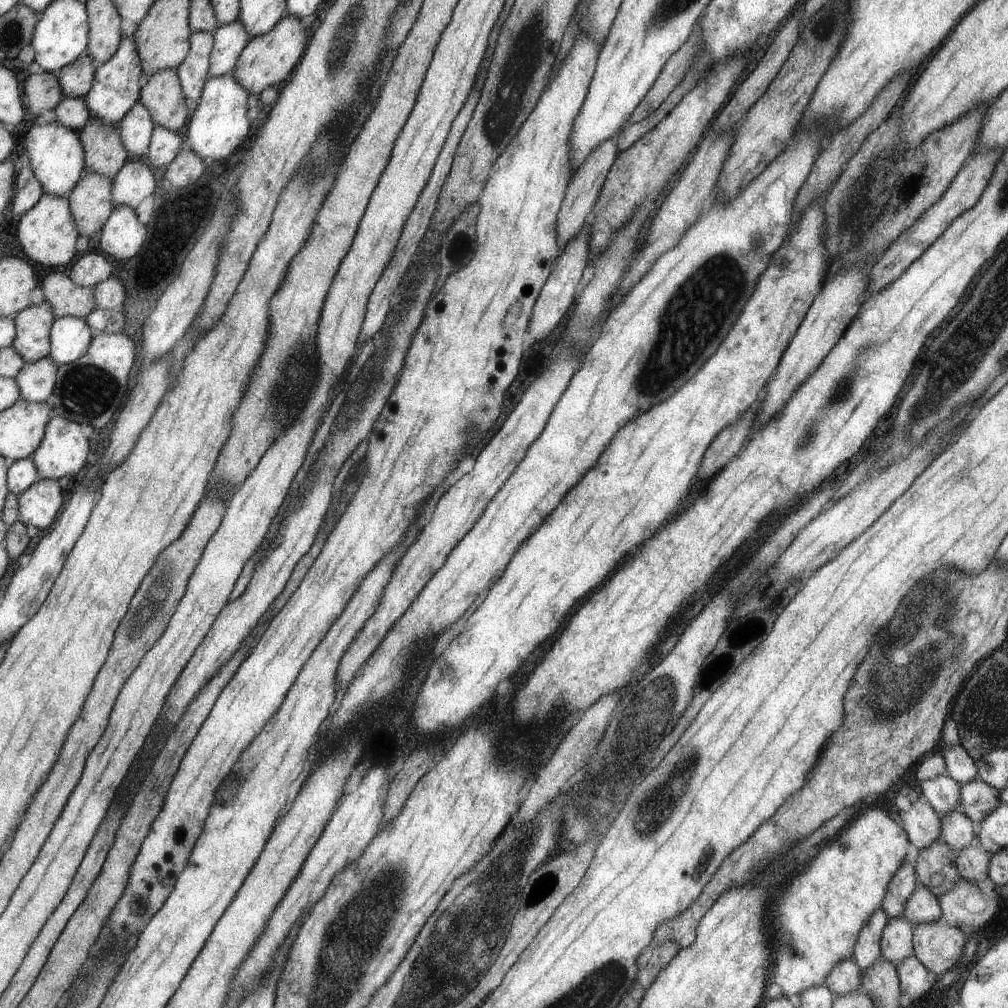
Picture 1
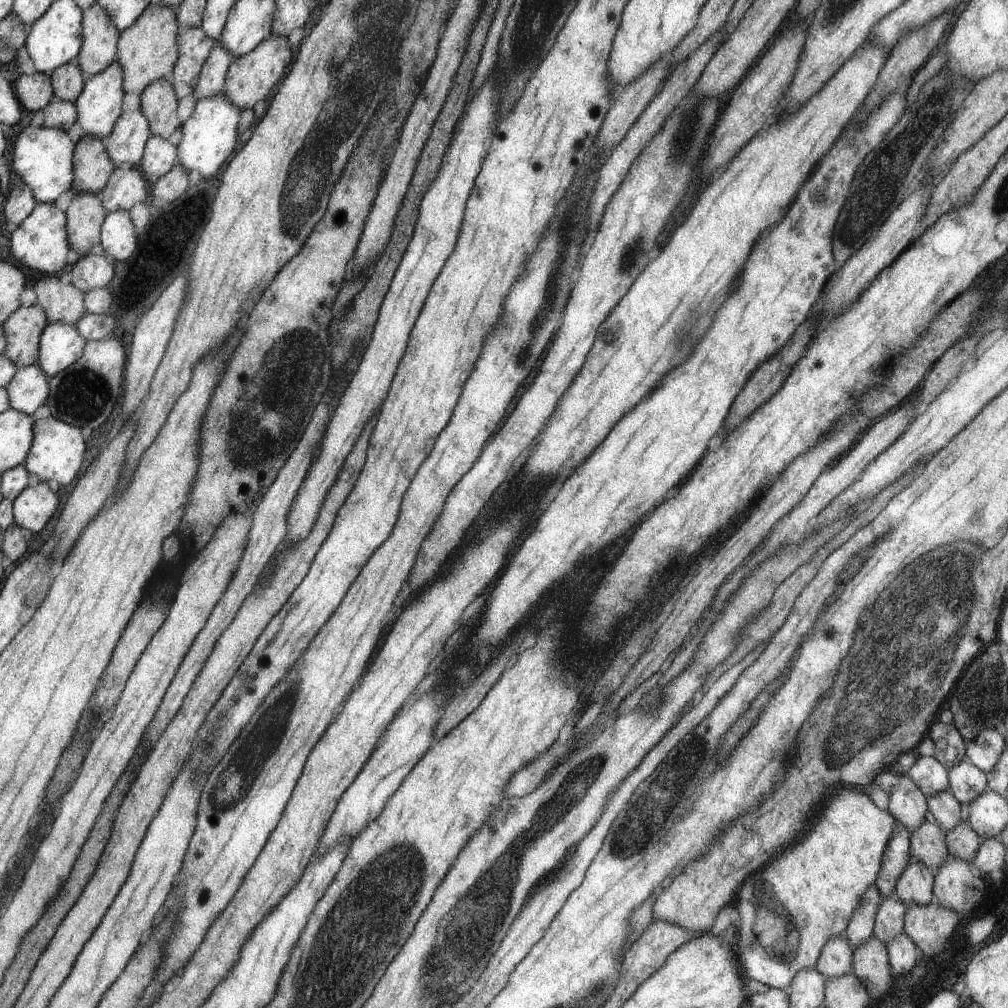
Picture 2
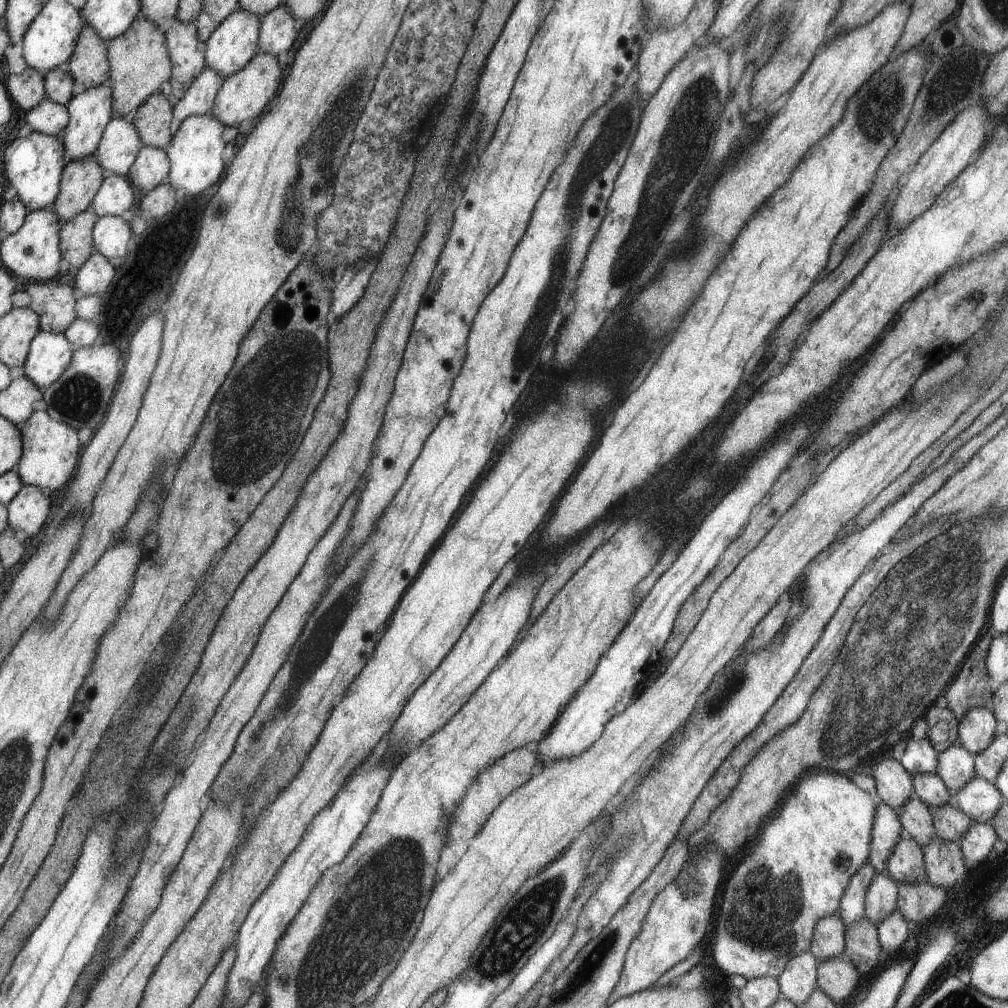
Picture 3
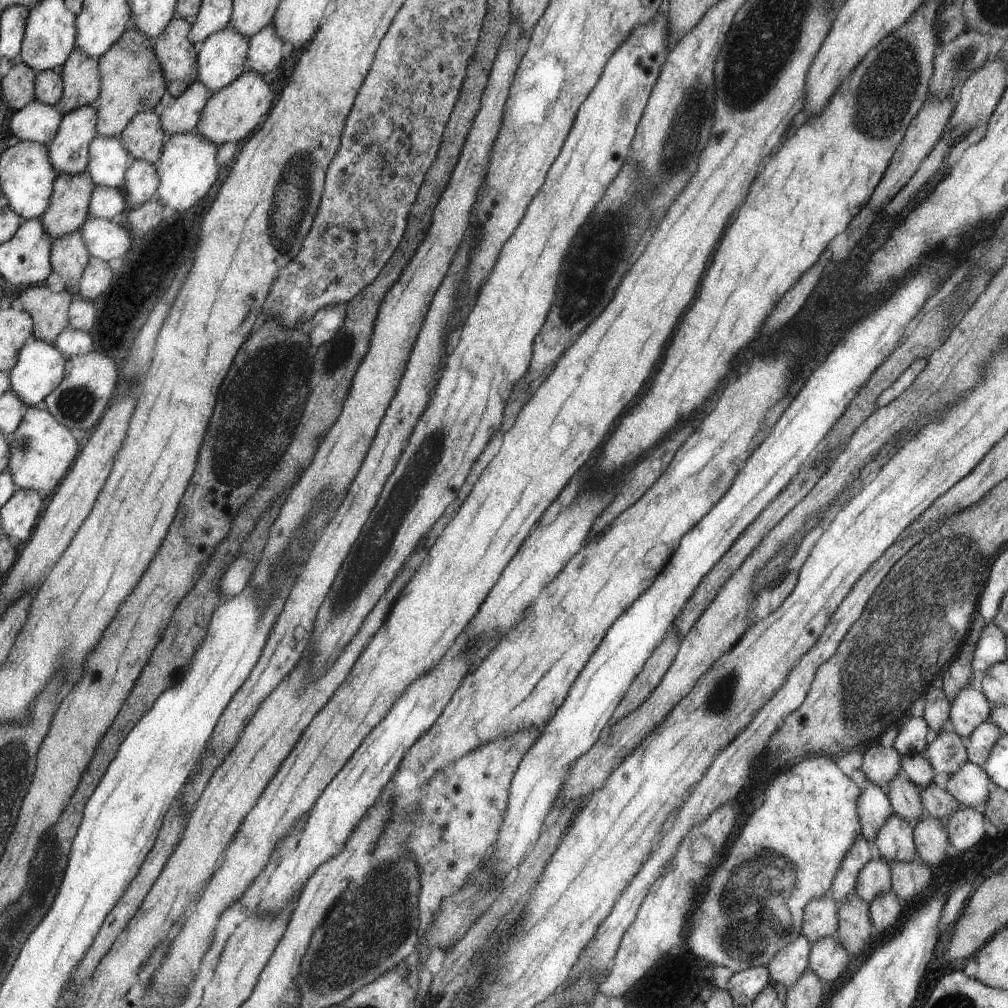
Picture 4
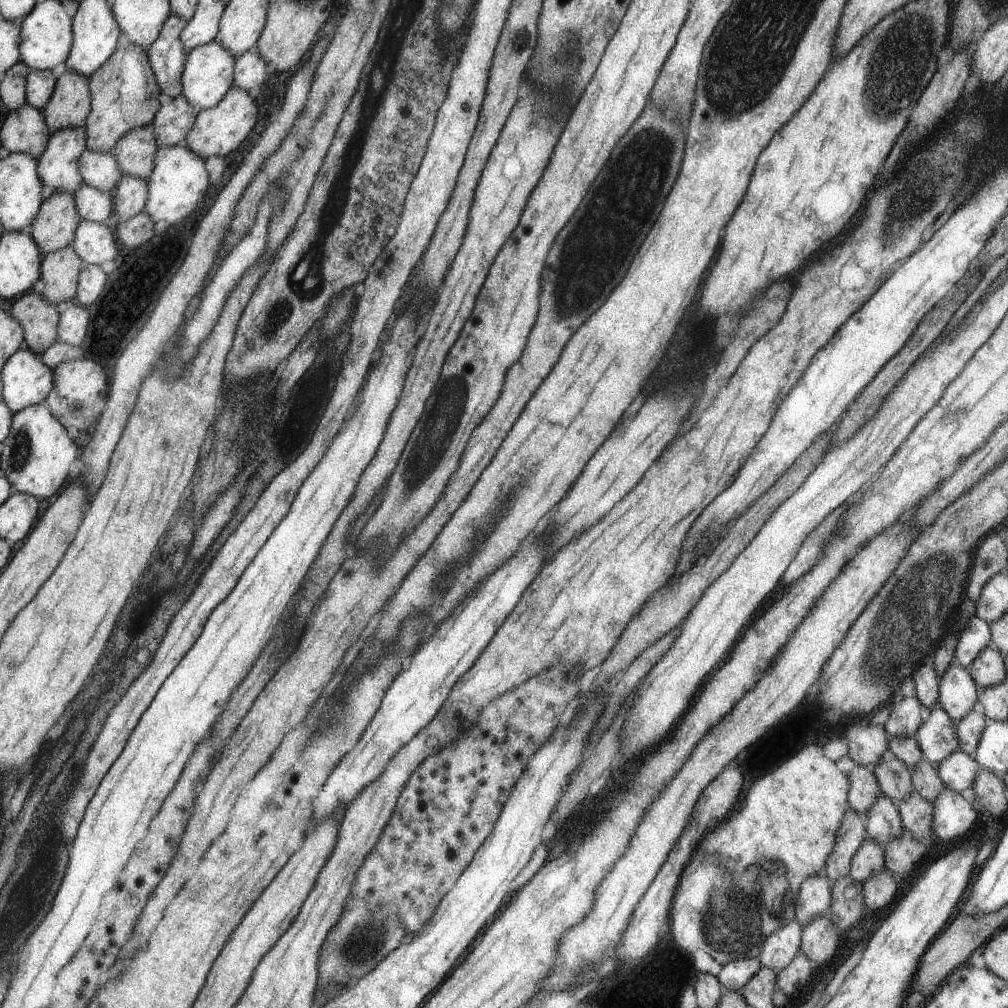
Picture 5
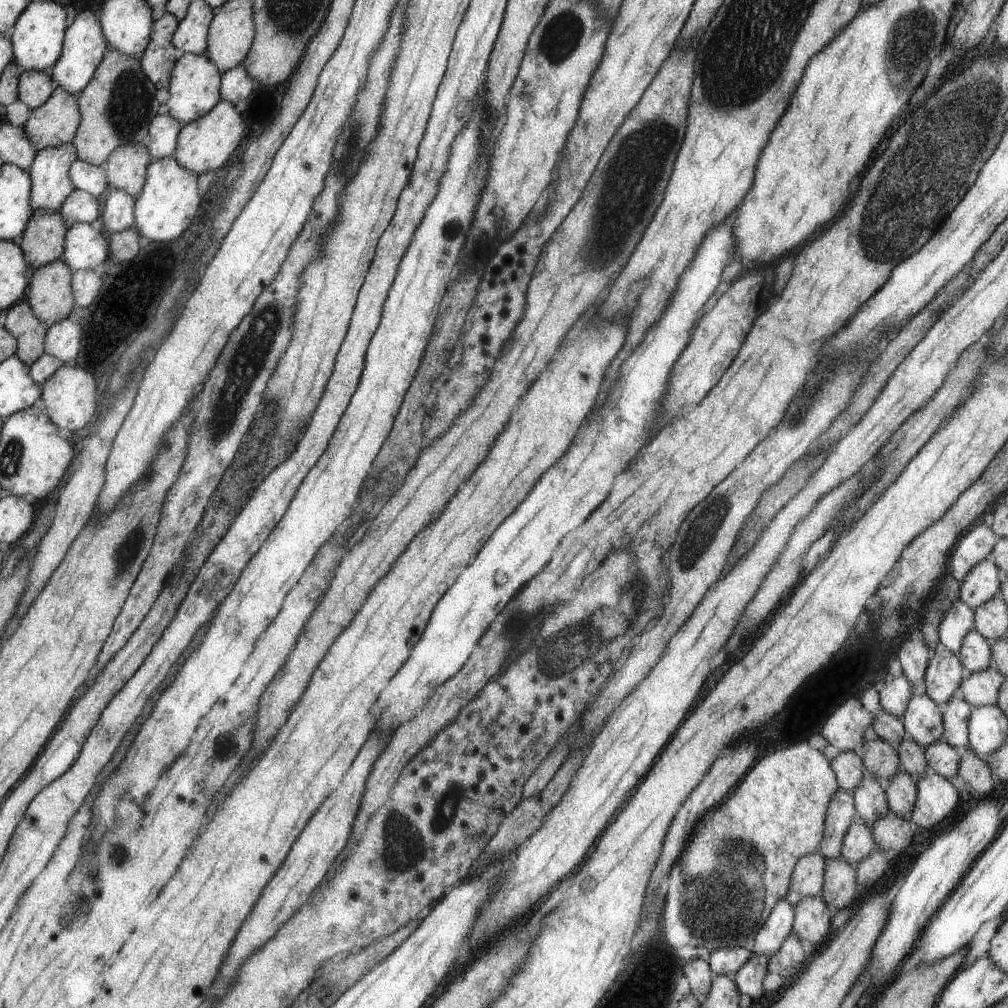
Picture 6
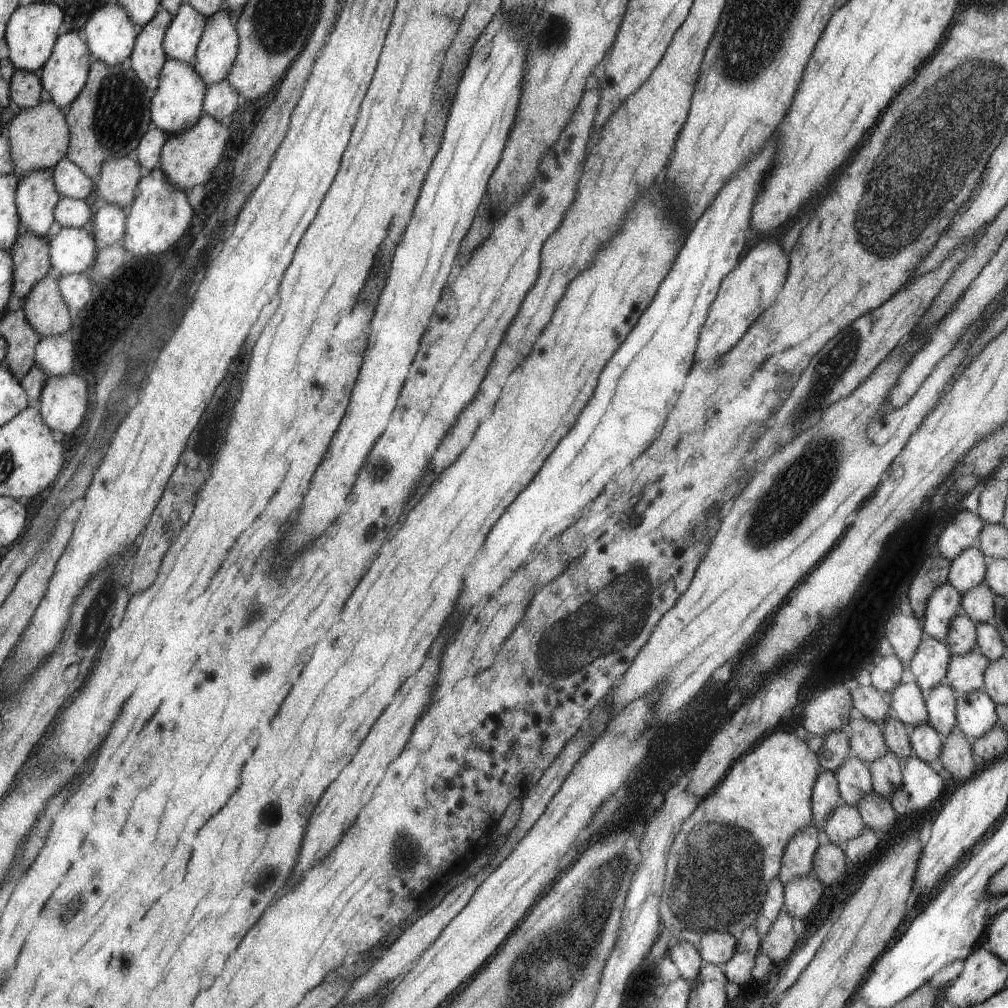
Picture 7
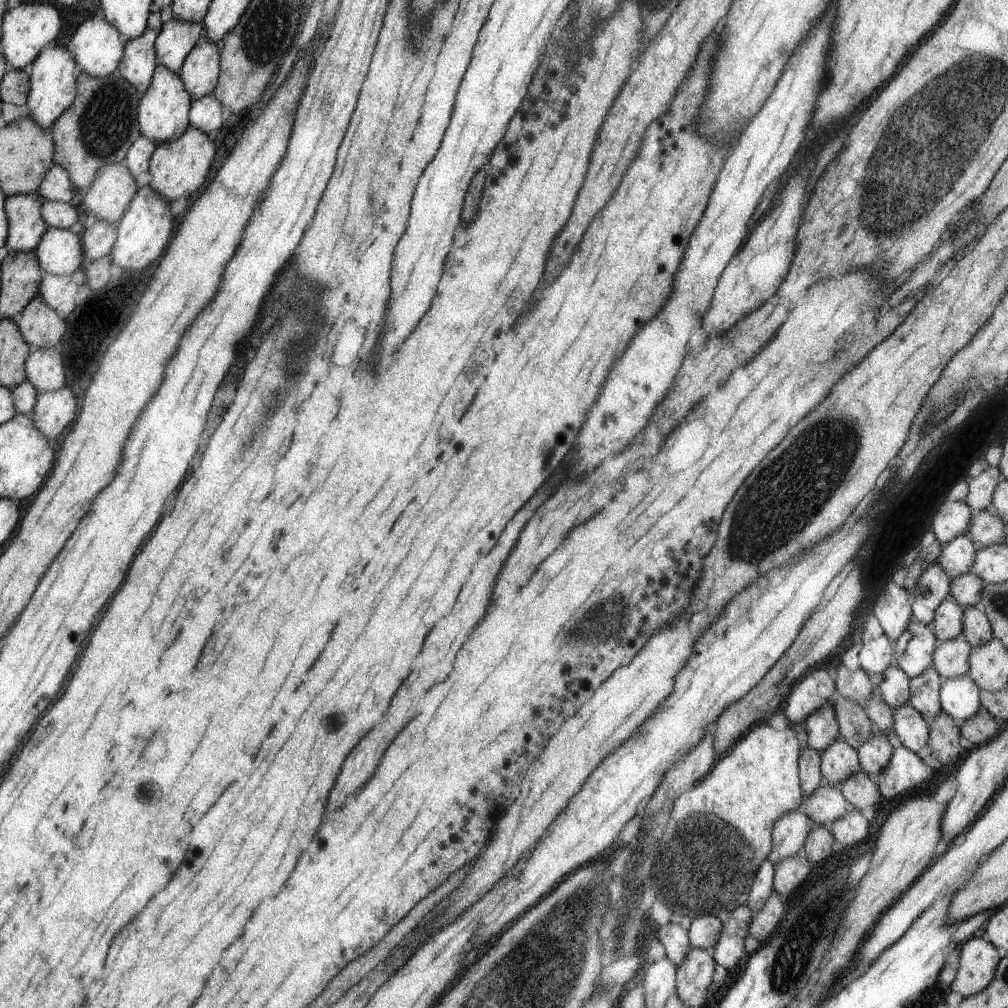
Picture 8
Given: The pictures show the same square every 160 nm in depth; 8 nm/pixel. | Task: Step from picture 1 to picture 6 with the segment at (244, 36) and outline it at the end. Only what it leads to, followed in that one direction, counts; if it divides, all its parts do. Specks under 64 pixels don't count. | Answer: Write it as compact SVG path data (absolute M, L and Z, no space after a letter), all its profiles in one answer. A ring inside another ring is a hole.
M166 111L153 119L146 142L150 156L154 159L172 157L177 147L179 132L183 126L184 124Z

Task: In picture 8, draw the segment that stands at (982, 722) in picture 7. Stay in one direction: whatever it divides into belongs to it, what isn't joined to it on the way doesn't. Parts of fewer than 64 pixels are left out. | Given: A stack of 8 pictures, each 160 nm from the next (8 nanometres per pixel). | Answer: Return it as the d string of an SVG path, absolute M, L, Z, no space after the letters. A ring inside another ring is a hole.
M968 676L946 678L940 686L940 706L957 724L962 726L966 720L974 718L980 704L980 689Z

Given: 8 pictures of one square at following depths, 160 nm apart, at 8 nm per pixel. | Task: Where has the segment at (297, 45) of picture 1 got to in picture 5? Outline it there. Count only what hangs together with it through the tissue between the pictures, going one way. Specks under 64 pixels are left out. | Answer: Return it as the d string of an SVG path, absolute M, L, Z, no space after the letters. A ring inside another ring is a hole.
M232 87L216 107L198 113L192 130L187 134L186 147L193 149L203 159L209 156L226 156L248 138L256 122L258 122L256 98L252 100L252 95L246 89Z

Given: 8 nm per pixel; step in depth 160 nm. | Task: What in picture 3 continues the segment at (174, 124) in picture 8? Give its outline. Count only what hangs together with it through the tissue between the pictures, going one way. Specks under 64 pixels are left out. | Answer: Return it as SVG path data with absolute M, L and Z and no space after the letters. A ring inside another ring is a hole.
M242 8L234 11L205 41L205 59L208 61L208 66L218 71L223 78L238 74L249 64L254 55L260 52L260 45L258 44L260 32L261 19L258 16Z

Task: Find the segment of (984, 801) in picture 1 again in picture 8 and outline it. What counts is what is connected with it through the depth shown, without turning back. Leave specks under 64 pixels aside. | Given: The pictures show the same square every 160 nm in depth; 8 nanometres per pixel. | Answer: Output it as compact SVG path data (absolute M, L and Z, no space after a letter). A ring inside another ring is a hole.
M896 664L888 666L882 672L878 689L883 700L892 709L898 708L910 700L910 679Z

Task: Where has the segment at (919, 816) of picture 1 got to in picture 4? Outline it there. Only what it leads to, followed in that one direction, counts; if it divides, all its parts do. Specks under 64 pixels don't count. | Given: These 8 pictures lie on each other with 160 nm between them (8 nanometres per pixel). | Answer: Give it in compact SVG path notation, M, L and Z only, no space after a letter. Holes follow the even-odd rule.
M878 742L867 744L861 751L862 772L873 784L887 792L890 780L901 773L901 754L894 747L886 748Z

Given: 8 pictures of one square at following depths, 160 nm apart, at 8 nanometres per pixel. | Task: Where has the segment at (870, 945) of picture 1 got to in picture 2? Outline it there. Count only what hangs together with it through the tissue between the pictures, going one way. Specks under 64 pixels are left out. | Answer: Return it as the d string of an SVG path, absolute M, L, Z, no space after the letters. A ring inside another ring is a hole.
M874 885L862 895L859 907L853 912L848 928L844 932L844 938L852 948L857 949L873 935L875 918L882 901L883 898Z

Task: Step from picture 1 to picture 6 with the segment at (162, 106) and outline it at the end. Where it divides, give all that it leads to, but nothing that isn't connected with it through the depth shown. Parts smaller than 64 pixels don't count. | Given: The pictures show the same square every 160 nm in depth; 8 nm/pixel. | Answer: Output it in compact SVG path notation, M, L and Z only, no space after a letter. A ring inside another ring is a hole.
M146 143L118 147L104 163L110 188L125 190L137 199L145 187L149 164L153 159Z

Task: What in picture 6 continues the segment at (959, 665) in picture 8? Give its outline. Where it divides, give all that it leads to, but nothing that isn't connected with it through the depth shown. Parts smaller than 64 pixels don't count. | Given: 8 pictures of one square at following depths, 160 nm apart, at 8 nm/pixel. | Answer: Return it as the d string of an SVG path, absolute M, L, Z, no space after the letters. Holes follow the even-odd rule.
M988 667L977 673L967 675L960 683L960 688L954 693L954 697L965 700L974 708L997 706L998 693L1004 679L998 669Z

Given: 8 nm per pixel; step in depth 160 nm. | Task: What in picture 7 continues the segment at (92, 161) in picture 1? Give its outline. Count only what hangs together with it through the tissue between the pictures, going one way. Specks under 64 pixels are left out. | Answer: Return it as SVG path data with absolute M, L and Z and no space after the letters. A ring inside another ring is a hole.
M28 229L20 230L17 242L9 251L16 265L13 274L14 294L24 298L40 280L53 271L49 248L50 243L46 237Z

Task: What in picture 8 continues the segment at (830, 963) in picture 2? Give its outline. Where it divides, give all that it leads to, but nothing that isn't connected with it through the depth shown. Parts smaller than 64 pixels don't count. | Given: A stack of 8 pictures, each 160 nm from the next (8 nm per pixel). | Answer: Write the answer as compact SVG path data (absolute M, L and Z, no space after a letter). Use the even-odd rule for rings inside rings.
M796 810L781 816L773 828L773 850L770 851L769 860L776 866L784 859L802 854L801 848L805 846L806 839L809 838L810 831L815 827L813 819L802 810Z

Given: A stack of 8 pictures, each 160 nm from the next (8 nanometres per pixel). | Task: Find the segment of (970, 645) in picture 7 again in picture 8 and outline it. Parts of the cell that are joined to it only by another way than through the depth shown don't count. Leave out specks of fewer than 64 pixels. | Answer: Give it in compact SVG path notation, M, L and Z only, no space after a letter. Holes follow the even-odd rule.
M950 594L940 602L936 612L934 612L934 620L930 625L937 643L952 640L952 638L963 634L962 614L963 608L956 603Z

